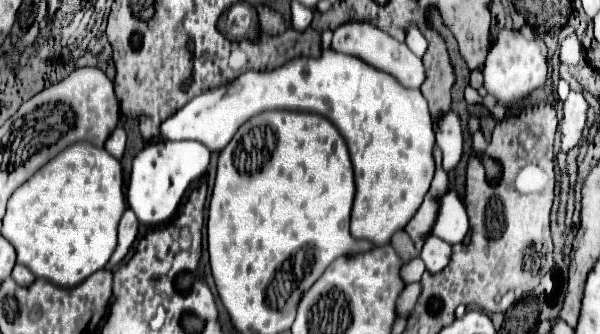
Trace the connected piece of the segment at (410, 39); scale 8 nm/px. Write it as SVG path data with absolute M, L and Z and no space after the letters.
M411 26L409 28L409 32L407 32L407 38L405 38L405 42L407 42L407 46L421 58L423 54L425 54L425 48L427 48L427 40L425 40L425 36L417 30L417 26Z

